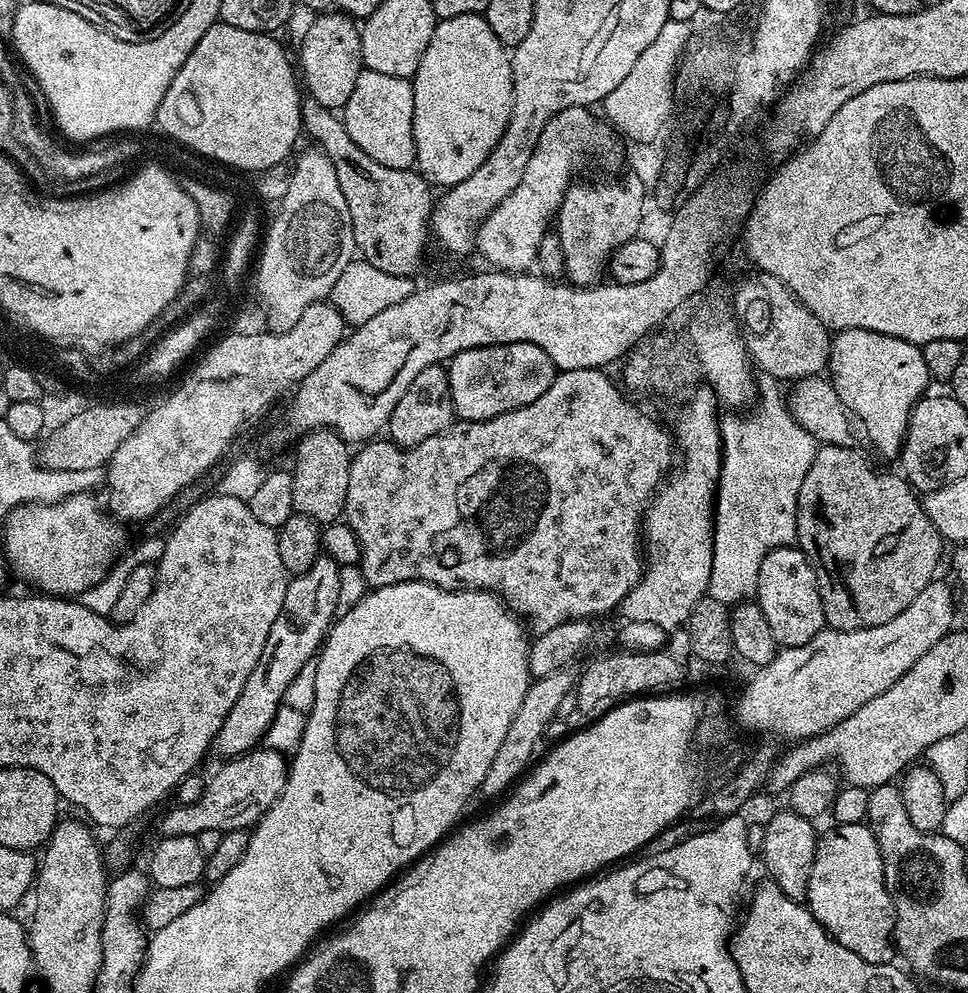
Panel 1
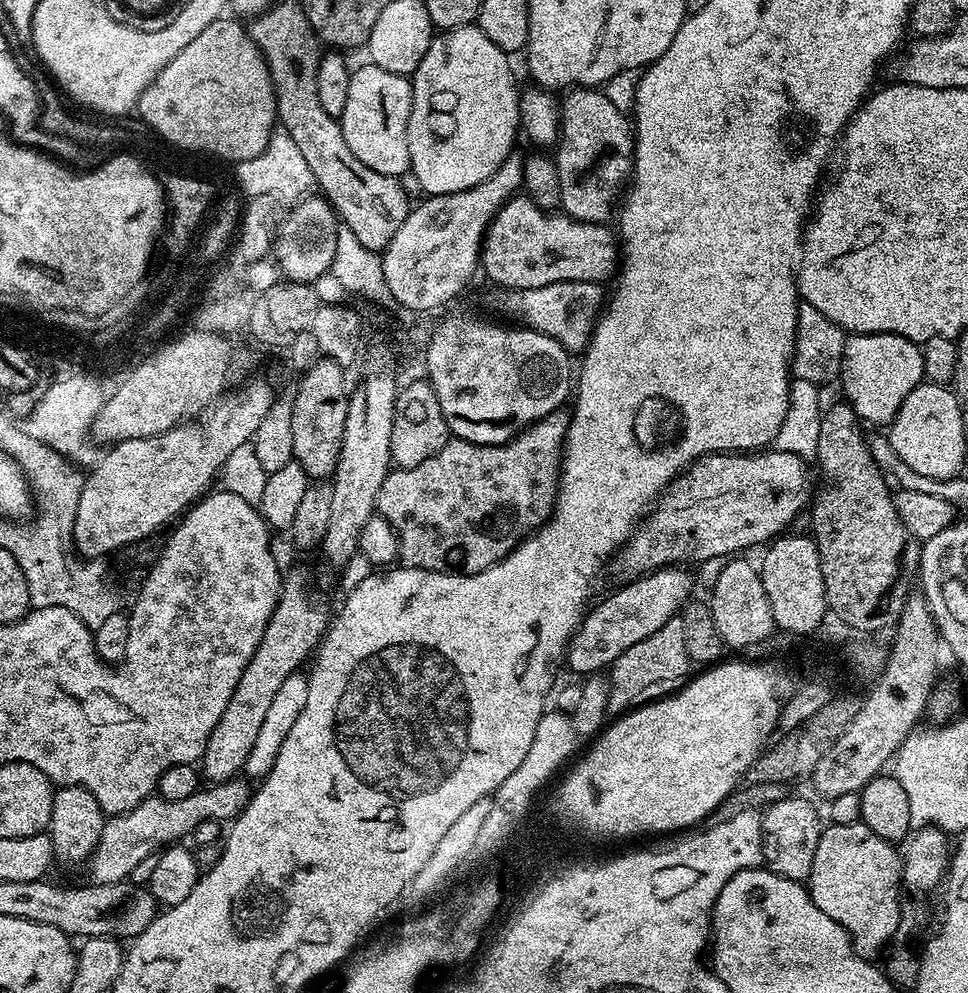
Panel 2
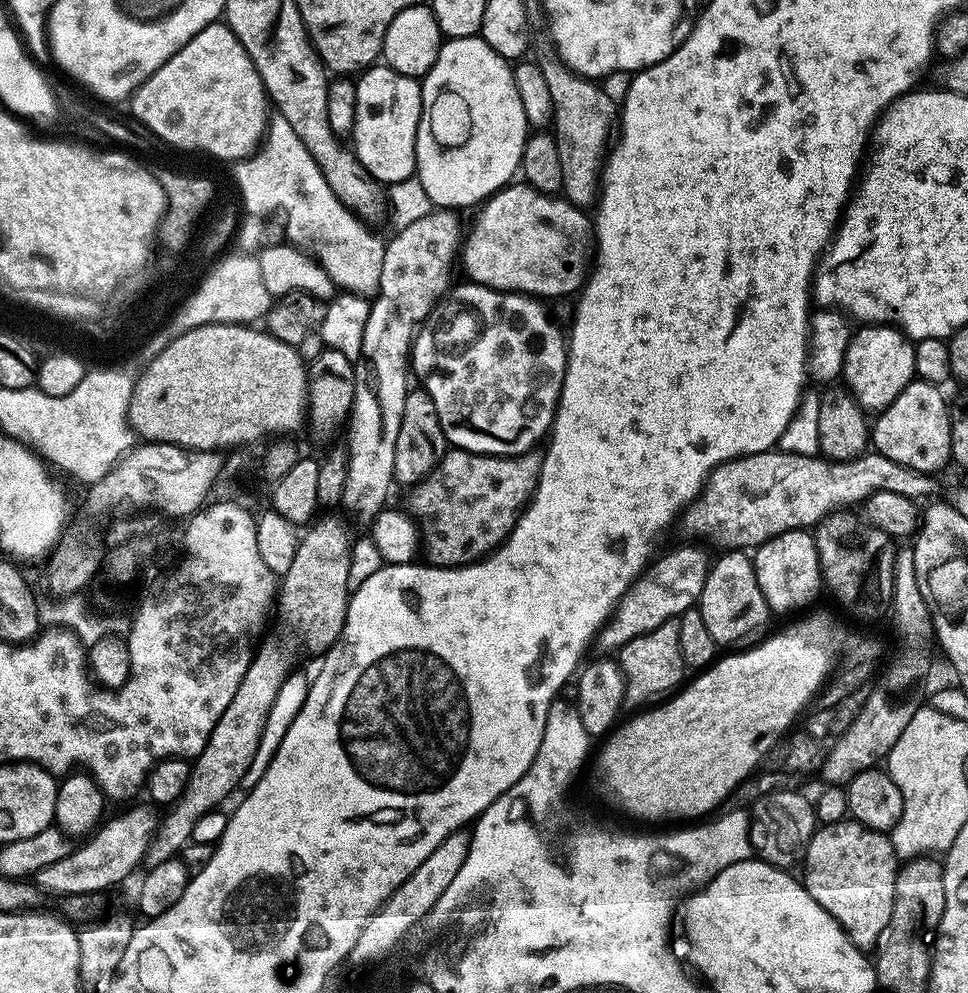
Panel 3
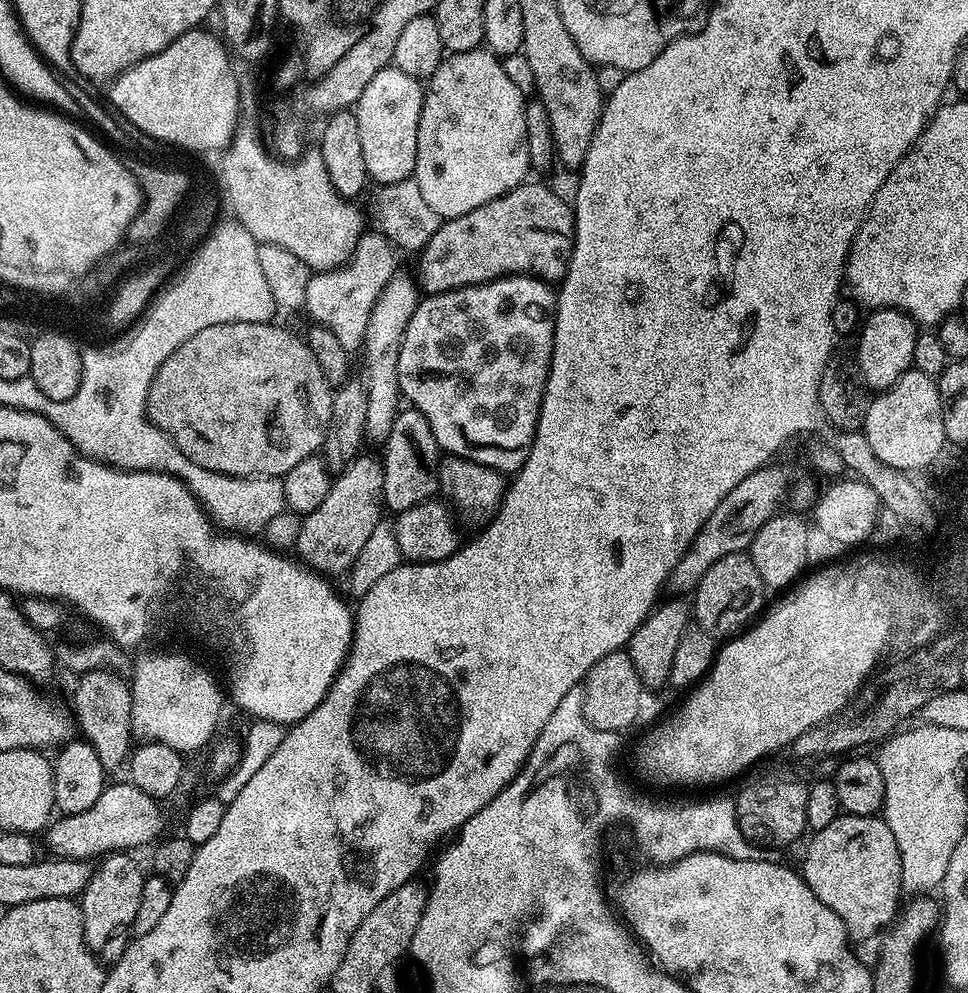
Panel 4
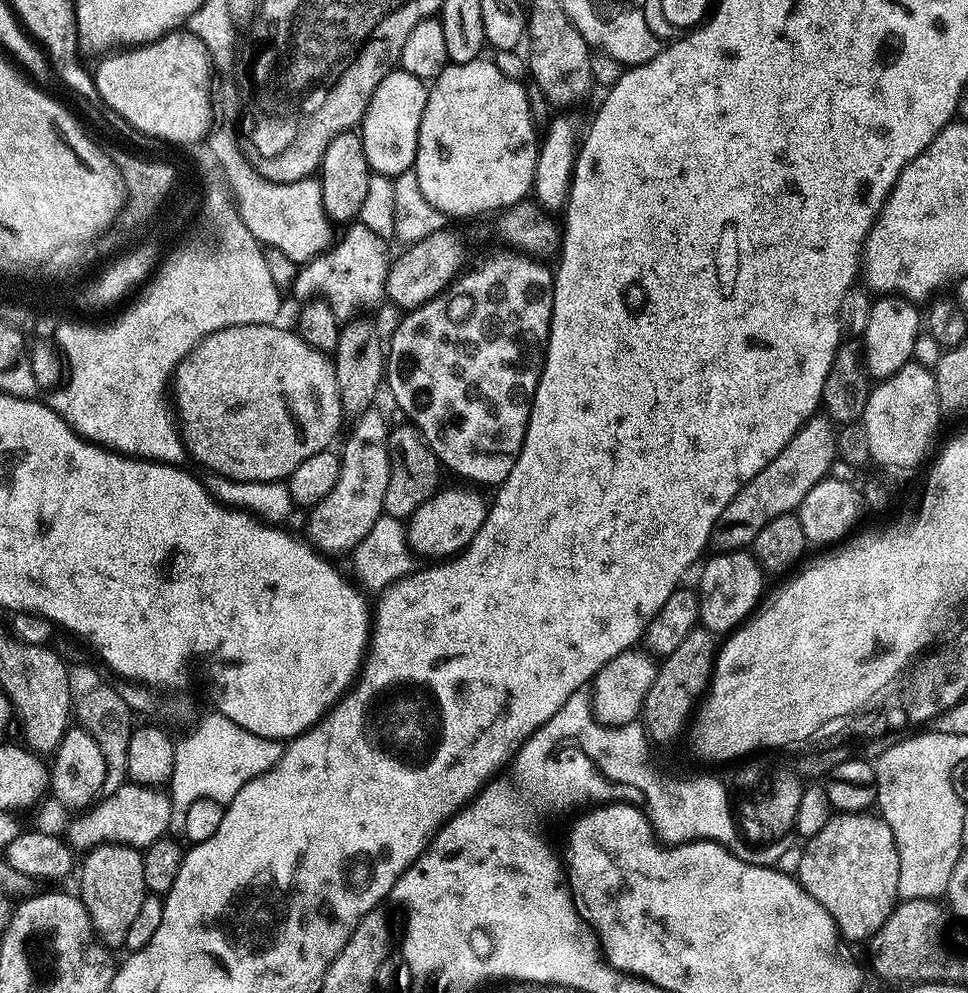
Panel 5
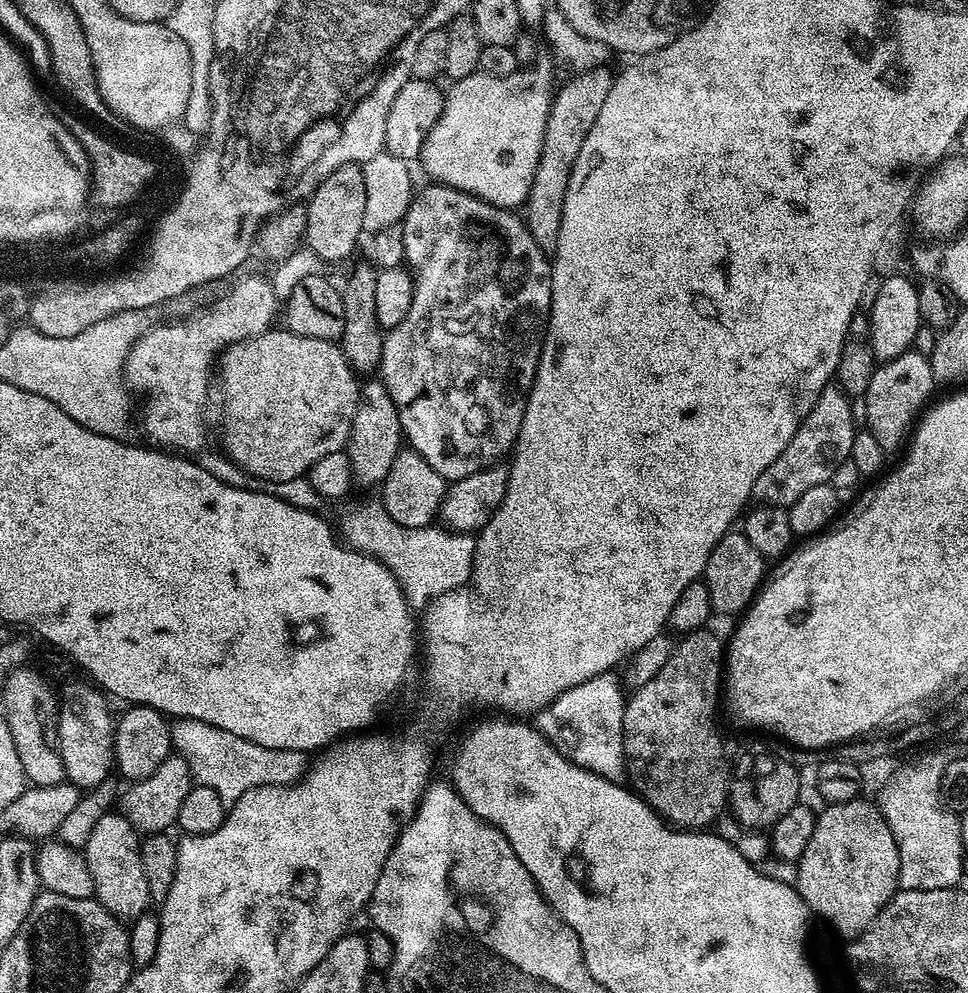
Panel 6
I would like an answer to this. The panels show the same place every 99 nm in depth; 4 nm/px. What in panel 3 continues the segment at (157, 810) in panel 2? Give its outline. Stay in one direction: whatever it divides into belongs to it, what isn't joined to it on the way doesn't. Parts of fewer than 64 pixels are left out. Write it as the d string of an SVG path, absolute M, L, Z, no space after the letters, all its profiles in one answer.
M132 808L113 820L106 820L87 837L89 840L81 848L80 845L73 847L66 858L58 858L58 862L53 862L51 866L42 866L42 870L35 872L35 887L41 893L49 892L50 895L61 898L88 898L91 897L91 892L104 892L107 888L122 883L136 867L141 867L147 844L156 830L157 813L152 813L153 809L148 808Z

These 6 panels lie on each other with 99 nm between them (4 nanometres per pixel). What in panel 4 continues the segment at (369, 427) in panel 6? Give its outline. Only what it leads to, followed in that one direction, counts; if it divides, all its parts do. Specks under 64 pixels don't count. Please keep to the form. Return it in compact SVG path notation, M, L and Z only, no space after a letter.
M360 454L352 461L352 465L346 471L339 473L332 481L330 494L326 494L326 502L318 506L318 510L307 513L301 522L301 533L294 547L297 557L313 572L320 573L325 578L340 576L351 573L354 562L358 554L362 554L362 546L370 539L370 533L373 532L374 526L382 522L380 512L385 511L383 502L384 494L384 465L379 459L372 456Z

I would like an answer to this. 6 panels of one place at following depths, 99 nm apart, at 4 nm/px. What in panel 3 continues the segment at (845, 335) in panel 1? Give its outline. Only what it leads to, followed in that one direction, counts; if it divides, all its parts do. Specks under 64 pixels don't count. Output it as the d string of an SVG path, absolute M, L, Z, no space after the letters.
M860 326L853 331L852 341L846 350L842 380L861 408L883 410L890 406L890 402L894 402L894 398L898 398L898 394L902 394L902 390L906 390L908 383L916 376L914 370L915 349L915 343L895 326Z

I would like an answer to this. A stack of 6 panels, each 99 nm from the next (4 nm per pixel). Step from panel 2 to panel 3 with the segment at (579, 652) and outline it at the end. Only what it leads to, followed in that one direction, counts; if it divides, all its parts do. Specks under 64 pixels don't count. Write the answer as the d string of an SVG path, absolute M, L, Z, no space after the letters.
M692 544L672 548L665 556L657 555L643 578L632 585L611 620L600 629L598 644L604 648L619 650L626 642L662 626L662 622L675 620L688 608L697 607L702 586L706 586L710 556Z

